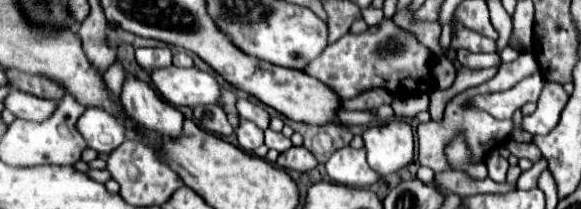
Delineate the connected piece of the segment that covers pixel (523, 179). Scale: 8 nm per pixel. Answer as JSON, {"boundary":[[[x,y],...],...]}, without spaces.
{"boundary":[[[542,157],[528,172],[522,172],[520,178],[518,178],[518,188],[522,190],[528,190],[528,188],[536,188],[536,180],[538,180],[538,174],[542,170],[548,168],[548,163],[545,157]]]}

